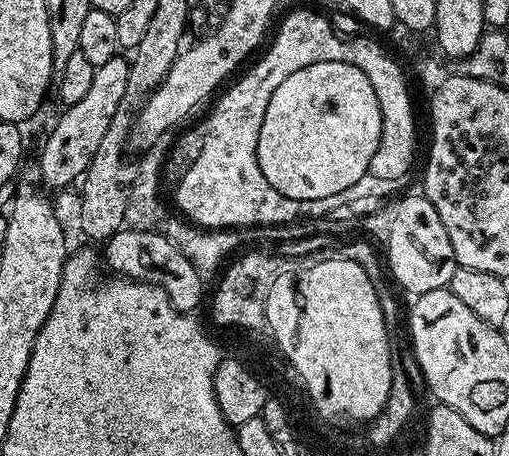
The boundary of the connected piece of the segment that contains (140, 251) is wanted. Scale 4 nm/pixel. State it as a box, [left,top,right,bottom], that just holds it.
[104,227,203,314]

